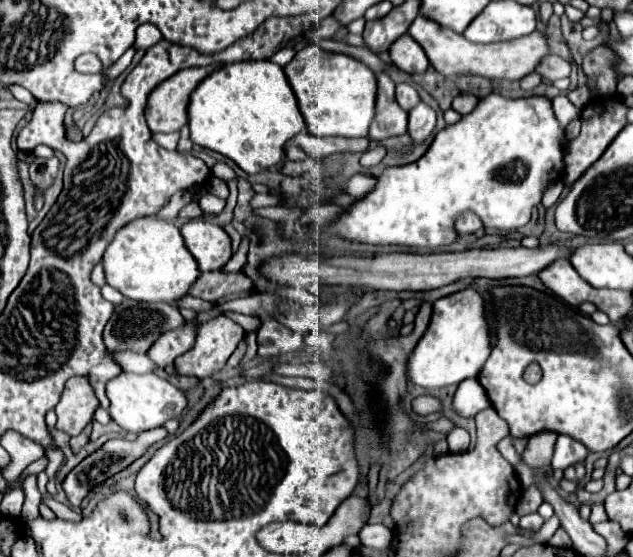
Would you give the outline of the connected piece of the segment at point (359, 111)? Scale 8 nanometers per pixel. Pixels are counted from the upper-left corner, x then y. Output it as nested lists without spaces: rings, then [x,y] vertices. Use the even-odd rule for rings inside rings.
[[[309,44],[299,50],[283,70],[297,96],[297,104],[309,134],[341,138],[367,136],[375,114],[377,94],[377,80],[371,68],[351,56],[325,52],[317,44]]]

